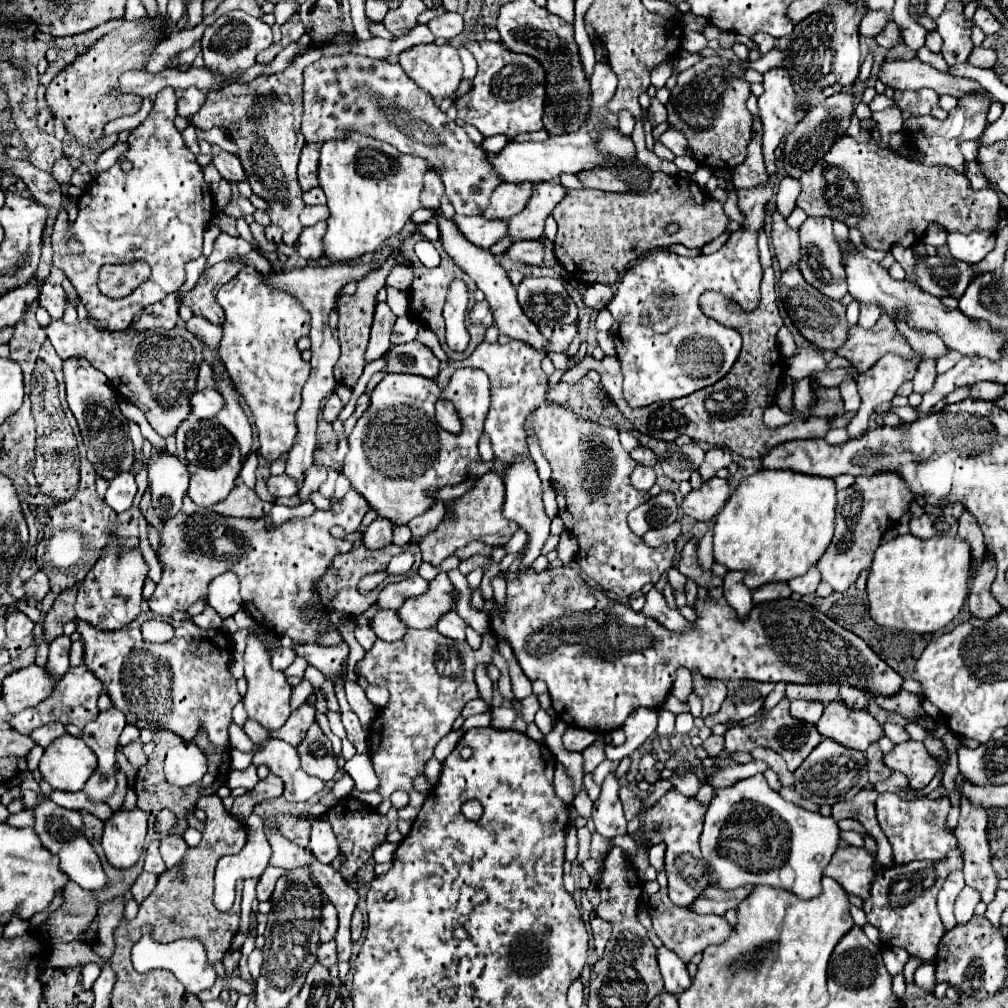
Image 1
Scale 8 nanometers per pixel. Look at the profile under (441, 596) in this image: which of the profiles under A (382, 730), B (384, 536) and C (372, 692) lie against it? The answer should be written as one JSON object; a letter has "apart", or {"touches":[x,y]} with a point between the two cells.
{"A":{"touches":[422,628]},"B":"apart","C":"apart"}

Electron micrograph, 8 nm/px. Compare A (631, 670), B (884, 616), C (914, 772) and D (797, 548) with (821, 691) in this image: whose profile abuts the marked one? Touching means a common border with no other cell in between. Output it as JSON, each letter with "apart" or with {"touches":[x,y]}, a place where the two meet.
{"A":{"touches":[814,683]},"B":"apart","C":"apart","D":"apart"}

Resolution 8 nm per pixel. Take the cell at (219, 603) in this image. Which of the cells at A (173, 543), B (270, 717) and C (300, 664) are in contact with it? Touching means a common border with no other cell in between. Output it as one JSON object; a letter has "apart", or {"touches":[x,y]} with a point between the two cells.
{"A":{"touches":[238,585]},"B":"apart","C":"apart"}

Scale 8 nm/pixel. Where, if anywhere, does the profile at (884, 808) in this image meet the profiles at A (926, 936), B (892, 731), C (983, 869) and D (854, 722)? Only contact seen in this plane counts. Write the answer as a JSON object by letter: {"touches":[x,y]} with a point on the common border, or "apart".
{"A":{"touches":[924,859]},"B":"apart","C":{"touches":[955,836]},"D":"apart"}

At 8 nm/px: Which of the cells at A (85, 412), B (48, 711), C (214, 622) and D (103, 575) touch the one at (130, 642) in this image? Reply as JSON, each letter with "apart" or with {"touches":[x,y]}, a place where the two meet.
{"A":"apart","B":{"touches":[95,675]},"C":{"touches":[199,626]},"D":{"touches":[108,630]}}

